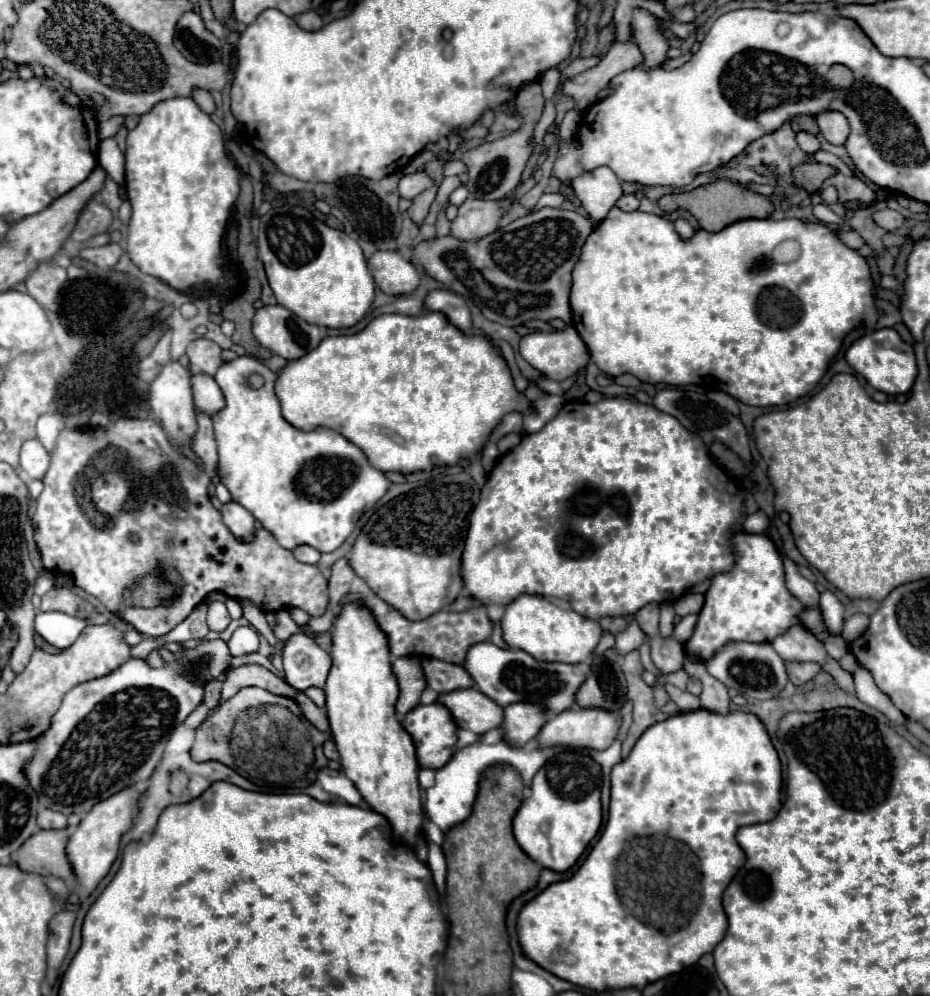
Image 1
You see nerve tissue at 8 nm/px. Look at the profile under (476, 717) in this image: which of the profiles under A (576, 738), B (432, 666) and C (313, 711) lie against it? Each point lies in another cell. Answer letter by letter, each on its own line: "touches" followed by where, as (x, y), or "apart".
A: apart
B: touches (456, 689)
C: apart

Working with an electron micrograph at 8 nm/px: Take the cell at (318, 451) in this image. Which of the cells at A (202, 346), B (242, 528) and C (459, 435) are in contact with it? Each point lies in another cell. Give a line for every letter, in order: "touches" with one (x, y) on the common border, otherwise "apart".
A: touches (219, 368)
B: touches (246, 509)
C: touches (322, 426)

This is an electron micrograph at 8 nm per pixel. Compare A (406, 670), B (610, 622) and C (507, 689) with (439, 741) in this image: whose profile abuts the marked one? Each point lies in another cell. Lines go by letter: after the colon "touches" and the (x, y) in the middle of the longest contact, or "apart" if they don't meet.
A: touches (410, 711)
B: apart
C: apart

